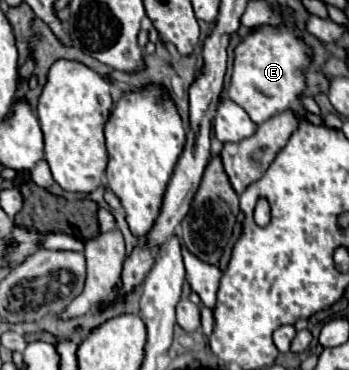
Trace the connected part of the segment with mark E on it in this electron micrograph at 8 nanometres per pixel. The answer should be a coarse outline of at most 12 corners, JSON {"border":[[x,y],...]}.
{"border":[[286,27],[238,47],[228,97],[260,125],[304,91],[308,47]]}

